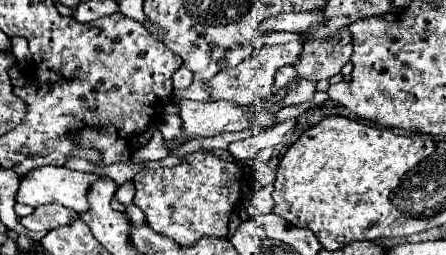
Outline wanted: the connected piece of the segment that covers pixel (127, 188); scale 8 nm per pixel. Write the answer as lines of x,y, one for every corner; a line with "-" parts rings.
126,182
122,184
118,190
116,190
116,200
120,204
132,204
132,198
134,198
134,184
132,182

